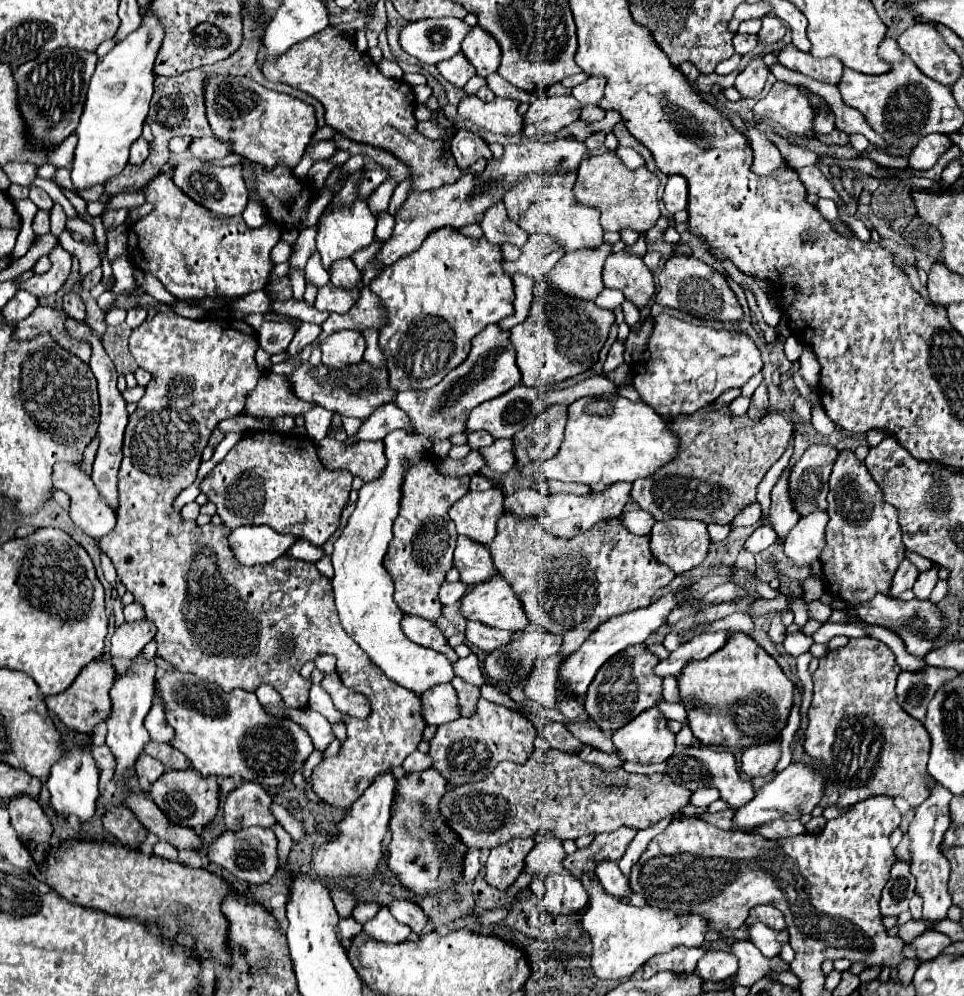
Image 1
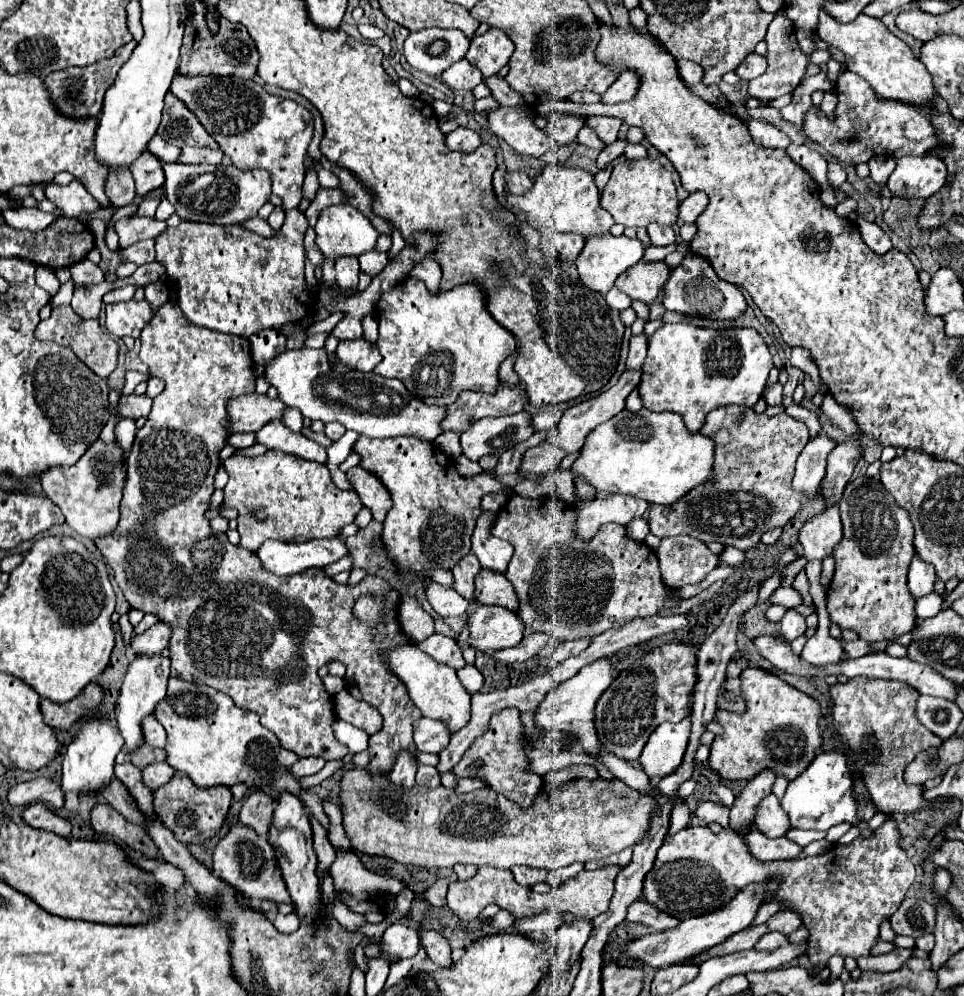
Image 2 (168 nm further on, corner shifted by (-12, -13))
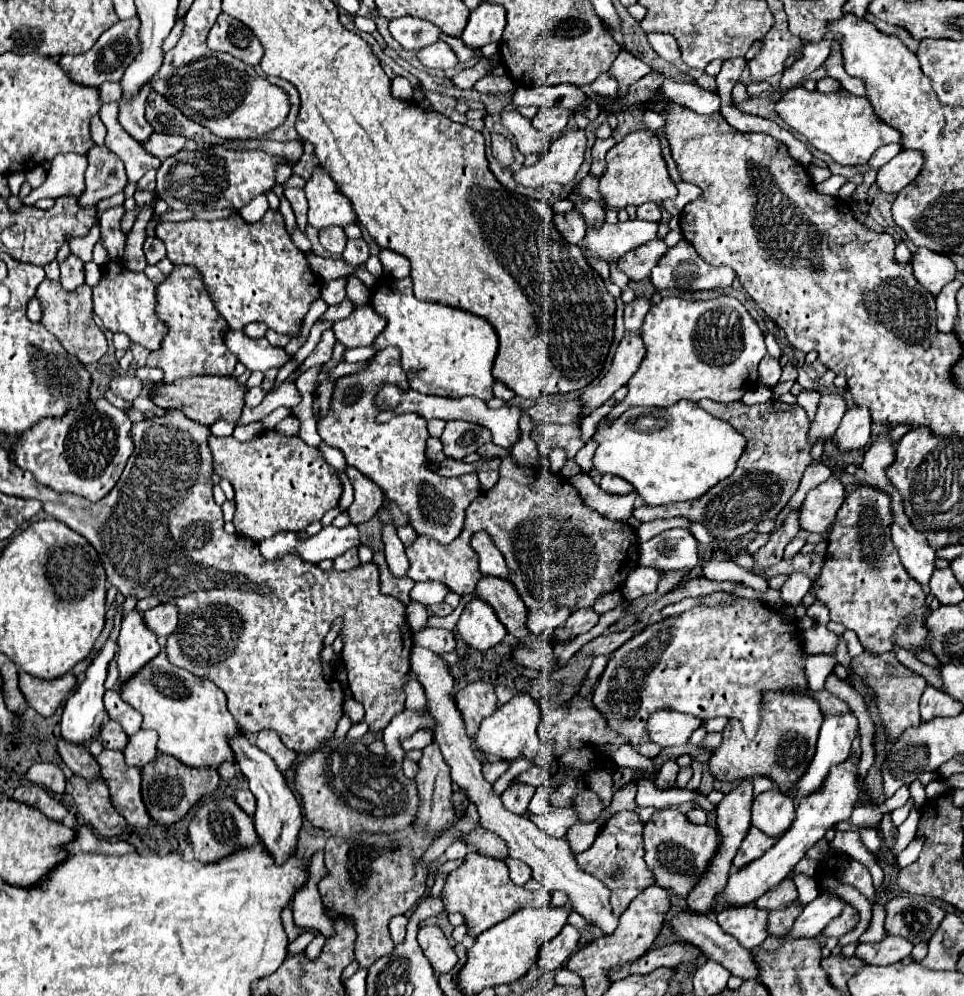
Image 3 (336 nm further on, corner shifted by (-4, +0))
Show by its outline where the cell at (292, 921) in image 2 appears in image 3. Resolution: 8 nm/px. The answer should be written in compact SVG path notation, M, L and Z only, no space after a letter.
M303 932L297 939L290 941L288 951L291 953L302 953L307 945L314 939L314 934L311 932Z

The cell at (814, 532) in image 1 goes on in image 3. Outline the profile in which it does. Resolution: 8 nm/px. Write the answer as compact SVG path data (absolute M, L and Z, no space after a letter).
M831 475L825 483L817 485L815 489L811 489L807 493L807 497L805 497L805 501L803 501L801 509L799 509L799 525L801 525L801 529L807 531L807 533L825 533L831 527L831 523L835 521L837 511L841 509L843 501L845 501L845 487L841 485L841 481L837 477Z

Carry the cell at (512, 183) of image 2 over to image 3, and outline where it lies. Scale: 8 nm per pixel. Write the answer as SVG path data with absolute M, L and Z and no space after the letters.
M491 133L491 147L493 147L493 157L499 161L501 167L509 167L513 163L513 145L509 139L497 135L497 133Z

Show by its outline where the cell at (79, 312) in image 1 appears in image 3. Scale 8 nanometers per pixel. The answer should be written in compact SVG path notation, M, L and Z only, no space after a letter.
M69 255L61 265L61 279L59 283L67 291L75 291L85 283L85 271L83 271L83 261L75 255Z

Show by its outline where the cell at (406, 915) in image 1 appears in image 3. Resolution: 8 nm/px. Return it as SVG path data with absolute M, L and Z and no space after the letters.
M437 925L421 927L417 939L419 939L419 945L421 945L425 957L431 961L435 971L445 973L445 971L453 969L453 965L457 963L457 955L453 951L449 939Z

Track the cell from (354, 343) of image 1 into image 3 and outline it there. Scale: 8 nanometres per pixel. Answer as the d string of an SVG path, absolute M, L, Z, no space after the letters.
M371 305L357 307L347 319L333 323L337 341L341 341L347 349L369 347L383 329L385 329L385 319L379 317Z

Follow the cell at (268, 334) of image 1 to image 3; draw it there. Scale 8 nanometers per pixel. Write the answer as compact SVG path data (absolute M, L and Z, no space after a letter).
M345 299L345 301L341 301L339 305L329 307L329 309L321 315L321 319L319 319L319 321L331 321L331 323L335 323L335 321L339 321L339 319L349 317L349 313L351 313L351 311L353 311L353 305L351 305L351 301L349 301L349 299Z

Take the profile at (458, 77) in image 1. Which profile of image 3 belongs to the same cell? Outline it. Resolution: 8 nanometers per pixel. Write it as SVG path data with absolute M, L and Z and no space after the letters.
M437 41L437 43L417 51L417 57L425 67L431 67L431 69L447 71L457 65L457 55L445 41Z

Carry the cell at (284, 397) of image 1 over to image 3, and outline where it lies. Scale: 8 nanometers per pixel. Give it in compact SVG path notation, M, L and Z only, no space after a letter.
M189 377L189 379L177 379L171 385L159 387L155 395L155 405L163 409L181 409L185 411L187 417L201 425L213 425L215 421L227 421L227 423L237 423L241 417L241 411L245 407L245 393L247 387L239 385L235 377Z

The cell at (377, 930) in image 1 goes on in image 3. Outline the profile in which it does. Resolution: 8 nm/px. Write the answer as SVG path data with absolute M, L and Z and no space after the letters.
M397 915L397 917L391 919L389 931L391 931L391 939L395 943L403 943L403 939L405 939L405 927L407 927L407 917L405 915Z

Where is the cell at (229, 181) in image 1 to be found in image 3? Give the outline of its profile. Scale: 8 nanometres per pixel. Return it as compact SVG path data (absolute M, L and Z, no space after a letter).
M211 147L205 151L179 151L167 157L157 169L157 191L169 209L241 209L253 197L263 195L275 185L275 165L283 161L263 151L227 151Z

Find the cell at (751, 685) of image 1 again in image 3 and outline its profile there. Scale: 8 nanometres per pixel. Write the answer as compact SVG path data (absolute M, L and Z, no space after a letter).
M763 691L761 723L755 739L749 741L743 725L737 719L729 719L723 729L721 745L711 751L709 771L721 781L767 775L779 785L781 791L787 791L811 763L821 723L823 715L811 695L801 691Z

